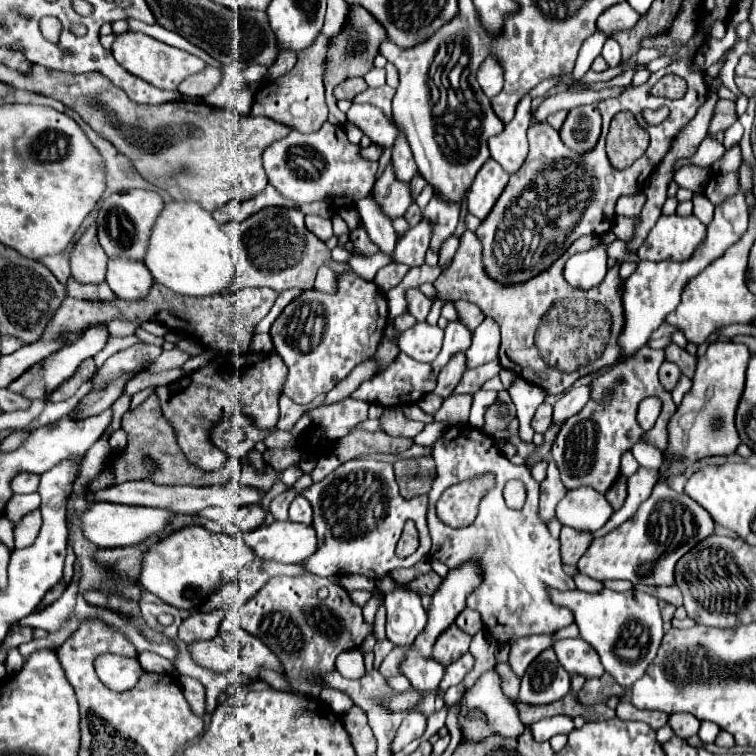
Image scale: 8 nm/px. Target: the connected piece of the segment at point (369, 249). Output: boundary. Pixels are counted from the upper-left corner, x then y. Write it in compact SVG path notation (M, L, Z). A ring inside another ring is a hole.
M359 226L357 230L351 232L351 240L355 244L357 254L365 254L365 256L373 256L375 252L379 252L379 246L375 242L371 242L367 230L363 226Z

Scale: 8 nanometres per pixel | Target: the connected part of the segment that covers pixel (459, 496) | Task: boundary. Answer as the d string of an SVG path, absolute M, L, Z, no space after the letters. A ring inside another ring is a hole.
M493 474L451 486L451 514L447 514L447 522L451 520L451 526L469 526L469 522L477 516L477 502L481 502L481 494L485 494L489 486L493 486Z

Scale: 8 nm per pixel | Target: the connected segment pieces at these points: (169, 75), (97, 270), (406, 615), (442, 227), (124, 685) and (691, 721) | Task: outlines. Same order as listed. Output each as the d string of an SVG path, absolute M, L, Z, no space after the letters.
M125 32L121 36L117 36L117 40L113 42L113 48L111 48L111 54L115 56L115 60L125 68L129 70L131 74L143 78L145 82L161 88L161 90L175 90L185 78L197 74L199 70L203 70L207 64L185 52L185 50L179 50L179 48L171 48L167 44L161 44L159 40L147 36L147 34L141 34L141 32Z
M89 226L87 232L77 242L71 252L71 276L81 284L101 284L105 282L107 254L97 242L97 228Z
M397 588L385 596L387 638L395 646L411 646L413 638L425 628L425 610L415 592Z
M433 192L431 202L423 210L423 218L433 220L437 224L433 238L431 238L433 250L439 250L441 242L455 232L457 222L459 222L459 210L461 210L461 202L449 202L449 200L441 198L439 192Z
M115 654L99 656L95 662L95 670L101 682L115 692L133 688L141 678L141 664L137 658L123 658Z
M671 714L669 716L669 726L675 730L675 736L679 738L689 738L699 732L699 720L693 718L693 714Z

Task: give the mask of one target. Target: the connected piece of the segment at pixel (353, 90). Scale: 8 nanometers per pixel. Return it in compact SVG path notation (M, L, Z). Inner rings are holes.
M349 78L347 82L343 82L343 84L335 86L333 96L335 96L337 100L341 100L341 98L353 100L353 98L355 98L359 92L363 92L365 88L367 88L367 84L365 84L365 80L363 80L363 78Z

